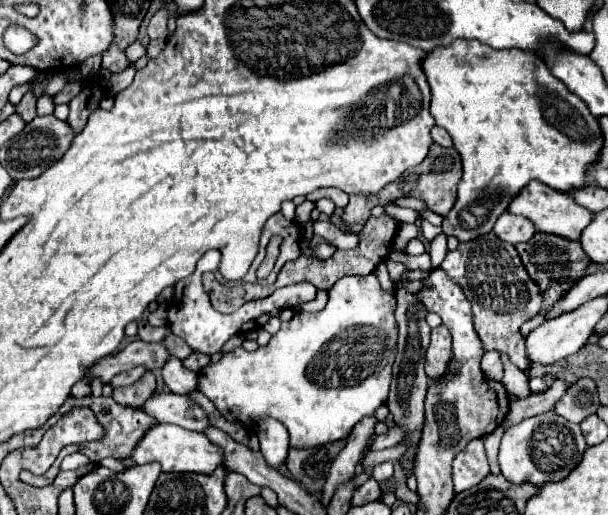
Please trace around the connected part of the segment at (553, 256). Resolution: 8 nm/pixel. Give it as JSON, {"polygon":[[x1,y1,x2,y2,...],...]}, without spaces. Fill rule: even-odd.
{"polygon":[[536,232,532,236,532,240,516,244,516,250,520,252,520,258,524,260,524,266,528,268,528,274,532,276,532,280,536,280,540,284,540,288,544,288,542,312,550,312,552,306,556,304,556,300,564,298,564,294,574,284,578,284,578,280,586,274,586,270,590,266,590,258,584,254,580,242,568,240,564,236,546,234,546,232]]}

